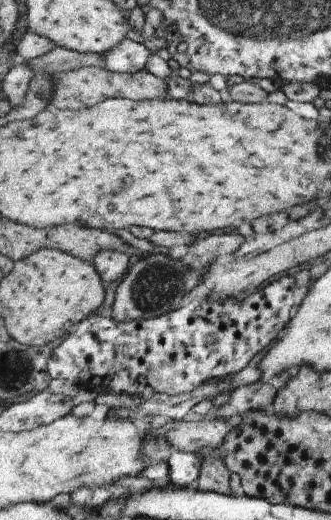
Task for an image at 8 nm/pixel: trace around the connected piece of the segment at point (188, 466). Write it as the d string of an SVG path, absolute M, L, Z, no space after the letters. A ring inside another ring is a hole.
M175 450L169 465L171 466L172 483L186 487L198 484L203 473L205 457L199 452L182 452Z

